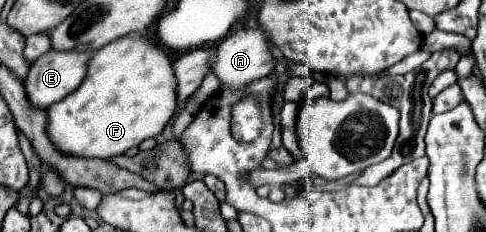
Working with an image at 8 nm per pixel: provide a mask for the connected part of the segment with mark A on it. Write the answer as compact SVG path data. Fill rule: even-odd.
M240 29L228 35L226 39L218 41L214 45L214 57L210 61L210 69L220 81L220 91L238 91L240 87L246 87L248 83L270 75L270 71L274 69L274 59L266 45L264 31L262 29L246 29L246 31Z

